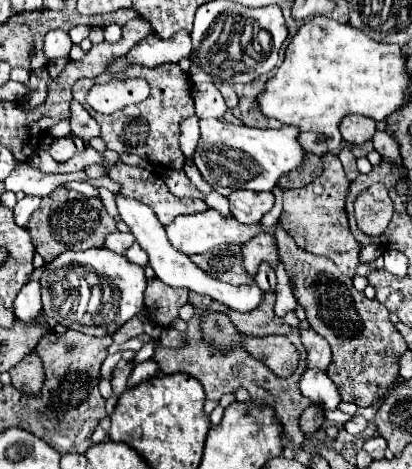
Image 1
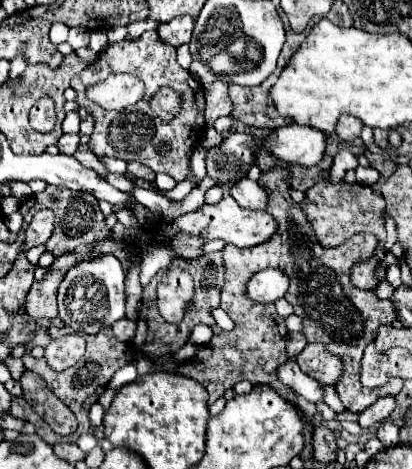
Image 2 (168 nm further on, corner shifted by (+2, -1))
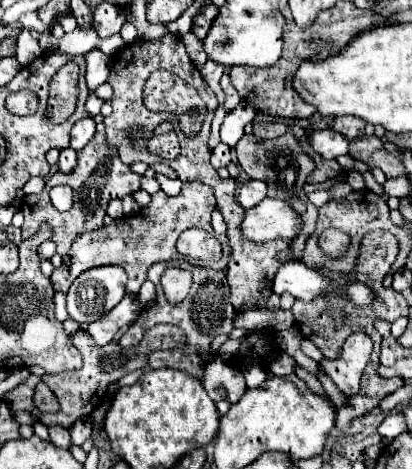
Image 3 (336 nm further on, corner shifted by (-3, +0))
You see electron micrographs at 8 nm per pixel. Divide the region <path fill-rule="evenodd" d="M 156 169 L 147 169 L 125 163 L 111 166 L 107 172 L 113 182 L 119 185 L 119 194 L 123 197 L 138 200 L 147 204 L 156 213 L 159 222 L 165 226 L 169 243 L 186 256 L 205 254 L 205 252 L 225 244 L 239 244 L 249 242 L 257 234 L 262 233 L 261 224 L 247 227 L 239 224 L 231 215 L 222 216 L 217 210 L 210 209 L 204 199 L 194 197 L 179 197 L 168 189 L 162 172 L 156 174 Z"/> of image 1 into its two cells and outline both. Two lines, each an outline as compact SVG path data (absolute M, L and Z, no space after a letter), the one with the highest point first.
M125 163L111 166L110 171L107 172L113 182L119 185L119 194L123 197L138 200L147 204L156 213L159 222L165 227L172 223L174 218L181 215L192 215L200 212L206 212L210 206L204 199L194 197L179 197L168 189L167 183L163 178L162 172L156 174L156 169L147 169L139 166L132 166Z
M209 209L206 212L200 212L192 215L181 215L174 218L173 222L165 227L166 235L169 243L182 252L186 256L205 254L205 252L225 244L239 244L249 242L257 234L262 233L261 224L247 227L244 224L239 224L238 220L231 215L222 216L217 210Z

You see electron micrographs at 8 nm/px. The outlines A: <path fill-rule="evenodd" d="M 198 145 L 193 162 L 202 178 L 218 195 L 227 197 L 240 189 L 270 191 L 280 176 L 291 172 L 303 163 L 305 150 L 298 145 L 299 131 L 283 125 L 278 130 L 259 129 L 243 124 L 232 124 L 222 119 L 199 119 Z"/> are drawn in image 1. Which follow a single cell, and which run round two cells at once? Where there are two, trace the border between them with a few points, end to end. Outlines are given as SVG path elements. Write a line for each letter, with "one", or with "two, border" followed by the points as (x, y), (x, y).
A: one

